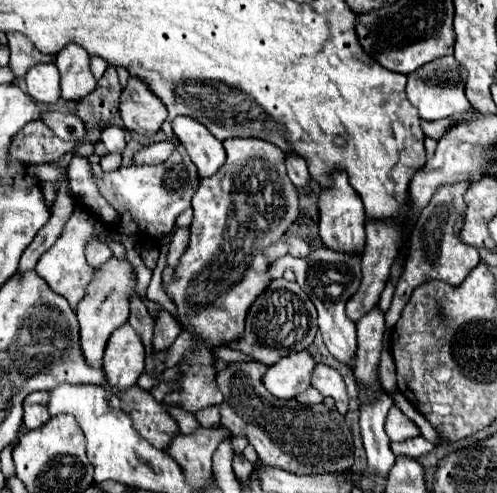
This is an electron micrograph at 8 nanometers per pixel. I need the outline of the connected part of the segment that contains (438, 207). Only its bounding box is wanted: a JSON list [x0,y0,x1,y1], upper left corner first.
[386,182,480,330]

